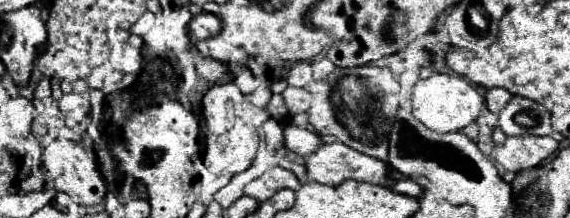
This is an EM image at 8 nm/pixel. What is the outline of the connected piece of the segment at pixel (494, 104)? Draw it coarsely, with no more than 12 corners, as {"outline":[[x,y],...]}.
{"outline":[[490,88],[484,108],[498,114],[512,98],[506,88]]}

